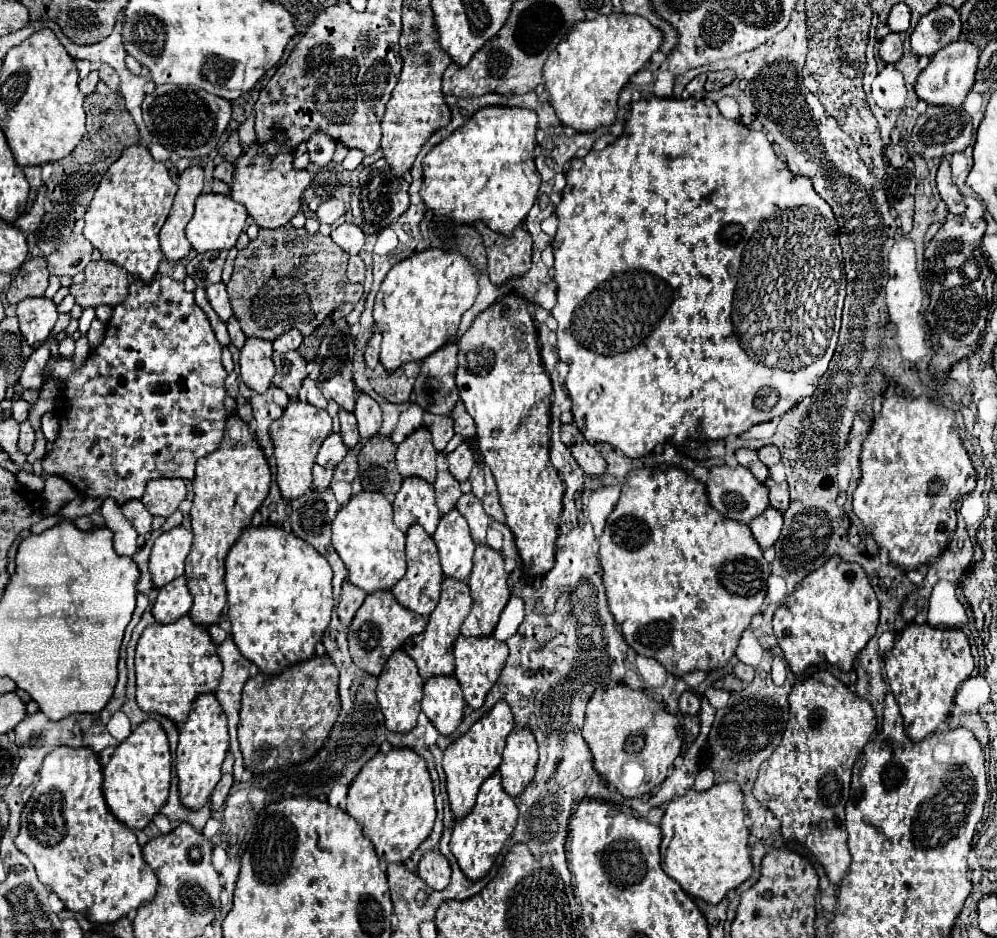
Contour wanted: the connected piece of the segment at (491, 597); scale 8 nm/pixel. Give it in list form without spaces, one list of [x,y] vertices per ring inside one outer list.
[[[476,546],[474,552],[474,566],[472,574],[468,578],[468,586],[472,592],[472,610],[466,616],[462,624],[462,634],[464,636],[490,636],[494,626],[498,624],[500,612],[504,610],[508,598],[510,598],[510,586],[508,586],[508,572],[504,570],[504,558],[500,552],[492,550],[490,546]]]

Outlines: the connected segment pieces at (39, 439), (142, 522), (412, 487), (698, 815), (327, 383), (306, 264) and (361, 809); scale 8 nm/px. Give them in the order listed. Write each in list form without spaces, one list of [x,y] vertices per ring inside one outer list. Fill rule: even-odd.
[[[38,430],[38,432],[36,432],[36,444],[34,444],[32,452],[28,454],[28,464],[34,464],[34,462],[42,460],[44,454],[46,454],[46,438],[44,438],[42,430]]]
[[[130,500],[130,502],[122,504],[122,514],[134,524],[138,534],[148,534],[150,532],[152,514],[144,508],[144,504],[140,500]]]
[[[406,478],[394,500],[394,524],[402,532],[412,524],[420,524],[428,534],[434,534],[438,520],[440,512],[434,502],[434,486],[422,478]]]
[[[736,782],[714,784],[706,792],[688,790],[686,794],[674,798],[672,802],[666,804],[666,812],[660,822],[660,830],[662,830],[660,854],[662,854],[664,872],[672,880],[676,880],[688,896],[704,900],[706,904],[718,904],[730,890],[738,888],[752,874],[752,862],[750,862],[750,850],[748,850],[750,832],[744,820],[746,820],[744,794]]]
[[[338,318],[334,320],[324,338],[322,338],[322,344],[320,344],[320,350],[310,366],[310,378],[318,384],[318,388],[324,392],[326,398],[332,398],[336,400],[342,408],[346,410],[354,410],[354,402],[356,402],[356,386],[354,386],[354,374],[352,374],[352,356],[354,356],[354,338],[350,334],[350,326],[344,318]]]
[[[290,224],[280,226],[276,230],[260,228],[258,238],[250,240],[250,244],[238,252],[234,262],[234,274],[226,284],[232,310],[242,326],[242,332],[246,336],[264,338],[270,342],[290,328],[300,330],[304,336],[312,334],[314,328],[326,316],[330,316],[340,304],[344,302],[356,304],[364,294],[362,284],[354,284],[348,280],[346,266],[348,266],[348,252],[344,252],[332,238],[322,236],[320,232],[308,234],[306,228],[294,228]]]
[[[392,748],[388,754],[378,752],[352,780],[346,812],[362,826],[364,836],[372,840],[380,858],[386,862],[406,862],[432,832],[436,820],[432,780],[426,762],[412,748]]]

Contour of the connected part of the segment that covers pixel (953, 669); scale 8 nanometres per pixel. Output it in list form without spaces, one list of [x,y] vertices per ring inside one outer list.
[[[910,624],[894,642],[892,652],[886,654],[884,670],[888,686],[900,706],[904,730],[912,742],[920,742],[936,734],[950,716],[956,690],[974,670],[974,658],[964,632]]]

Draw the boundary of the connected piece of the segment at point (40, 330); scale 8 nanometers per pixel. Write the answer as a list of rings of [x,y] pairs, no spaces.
[[[26,298],[18,304],[16,316],[20,320],[20,332],[26,338],[26,342],[36,344],[36,342],[44,342],[58,318],[58,310],[56,304],[46,298]]]

